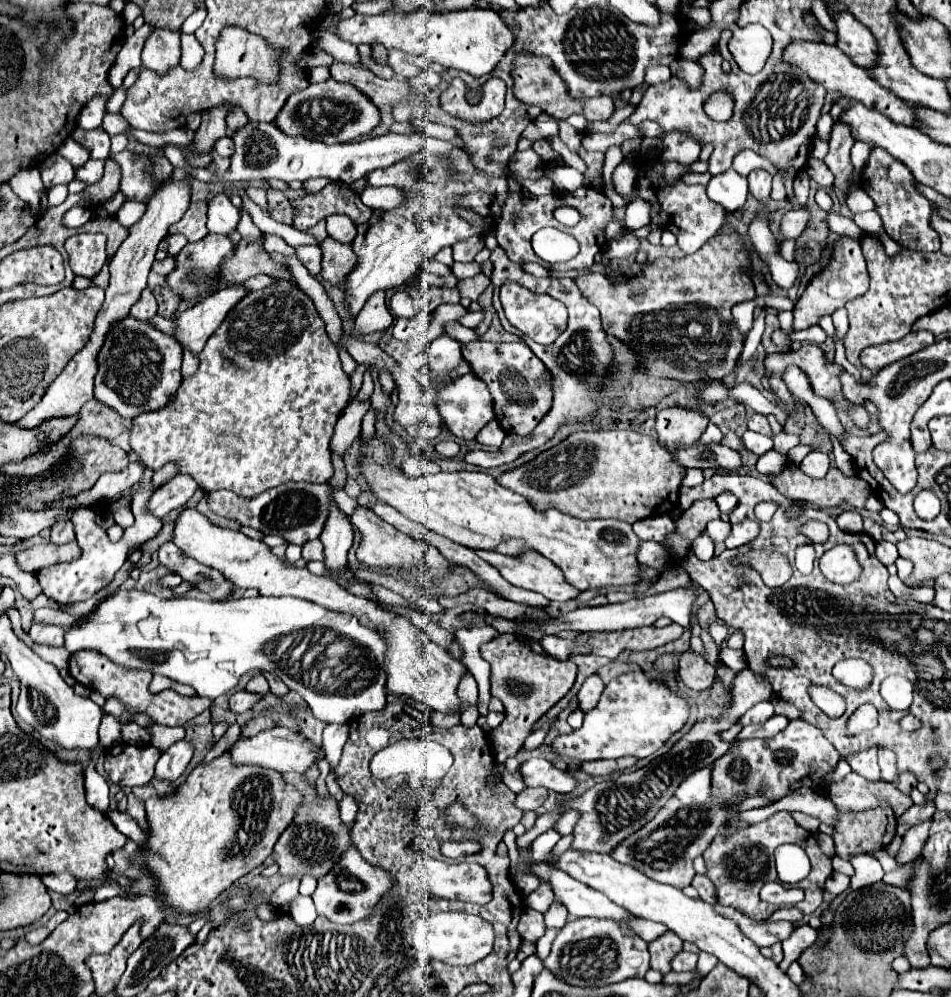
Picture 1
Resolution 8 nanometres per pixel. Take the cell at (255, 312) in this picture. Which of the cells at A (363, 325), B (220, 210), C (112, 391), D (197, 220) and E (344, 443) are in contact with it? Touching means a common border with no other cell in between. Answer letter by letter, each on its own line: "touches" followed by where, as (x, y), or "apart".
A: apart
B: apart
C: touches (161, 408)
D: apart
E: touches (333, 429)

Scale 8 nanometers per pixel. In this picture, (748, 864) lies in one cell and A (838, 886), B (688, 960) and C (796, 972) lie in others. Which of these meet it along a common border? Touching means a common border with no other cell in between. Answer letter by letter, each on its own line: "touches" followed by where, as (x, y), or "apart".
A: touches (826, 879)
B: apart
C: apart

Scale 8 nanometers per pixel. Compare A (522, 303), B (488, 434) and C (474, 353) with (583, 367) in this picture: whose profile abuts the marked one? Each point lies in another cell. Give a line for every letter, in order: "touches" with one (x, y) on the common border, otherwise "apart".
A: touches (520, 330)
B: touches (501, 444)
C: touches (551, 387)

